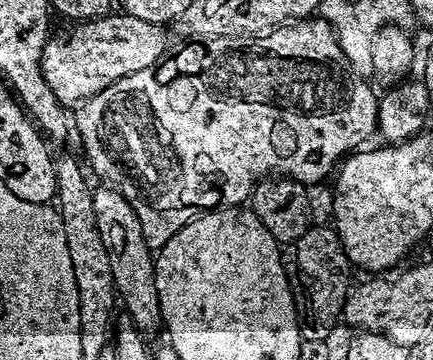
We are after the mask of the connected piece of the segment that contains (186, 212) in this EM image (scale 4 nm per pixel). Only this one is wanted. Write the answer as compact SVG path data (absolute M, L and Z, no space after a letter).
M324 17L293 21L268 33L256 35L214 35L212 38L202 38L198 43L201 44L198 45L197 51L185 47L178 53L177 71L181 75L175 76L174 79L165 79L160 83L153 76L155 74L152 70L135 72L95 93L82 102L75 111L77 112L75 131L81 134L81 147L89 158L90 169L101 178L101 181L120 191L122 197L131 205L131 209L135 209L135 217L139 217L145 243L151 249L160 249L163 245L167 245L167 241L171 241L175 232L207 211L242 206L252 196L254 187L262 179L274 173L287 173L290 179L296 179L297 182L306 185L314 185L313 183L319 182L329 170L332 172L342 157L368 144L365 142L377 131L378 92L373 92L359 76L353 75L357 73L345 58L333 26Z

